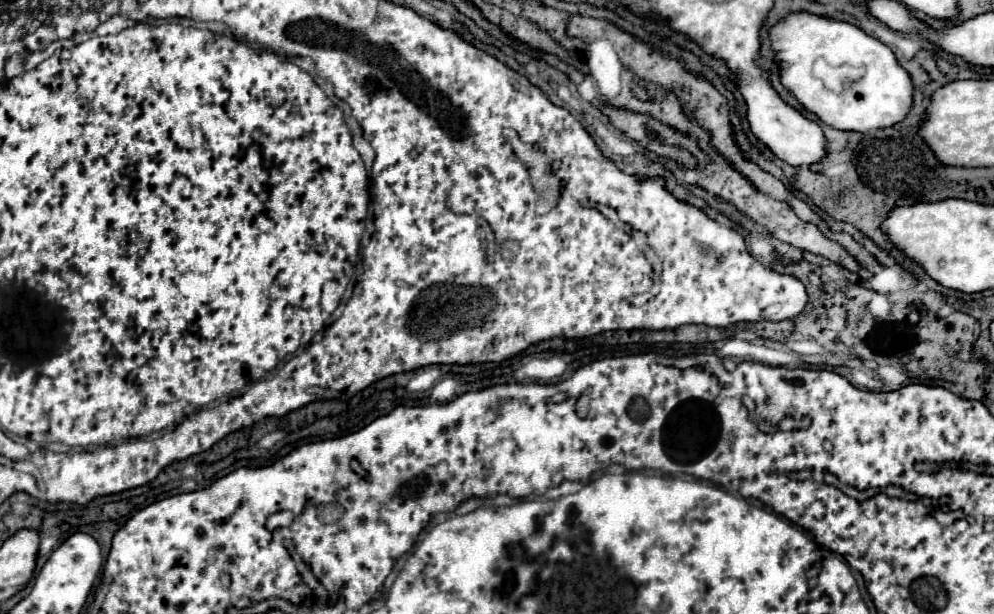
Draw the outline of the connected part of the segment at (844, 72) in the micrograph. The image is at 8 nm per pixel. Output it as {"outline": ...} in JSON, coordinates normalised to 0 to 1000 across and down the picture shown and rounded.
{"outline":[[[798,18],[774,47],[774,67],[776,83],[780,86],[780,99],[786,103],[786,138],[830,204],[848,213],[874,217],[880,210],[896,207],[912,187],[919,164],[919,135],[914,122],[902,103],[898,83],[892,73],[874,60],[860,41],[812,18]]]}

